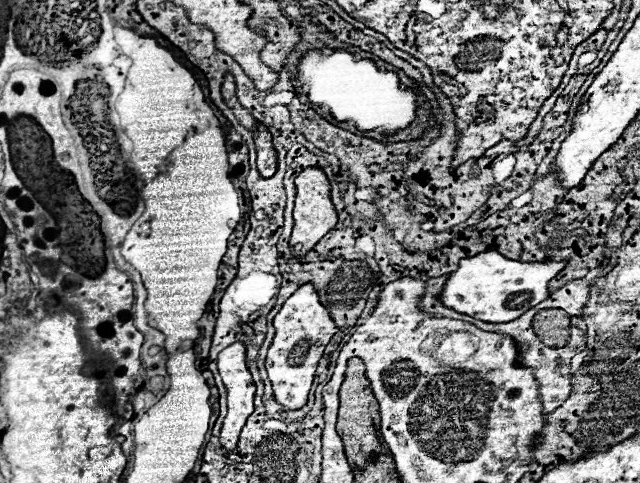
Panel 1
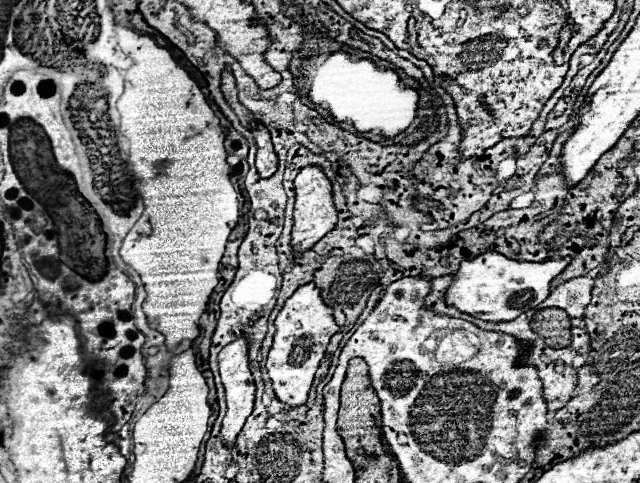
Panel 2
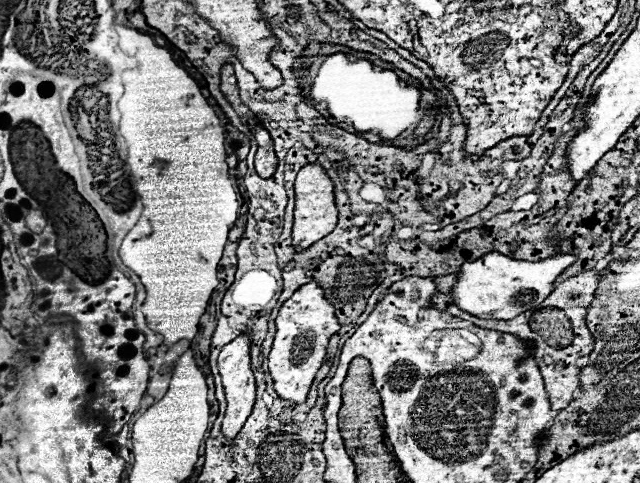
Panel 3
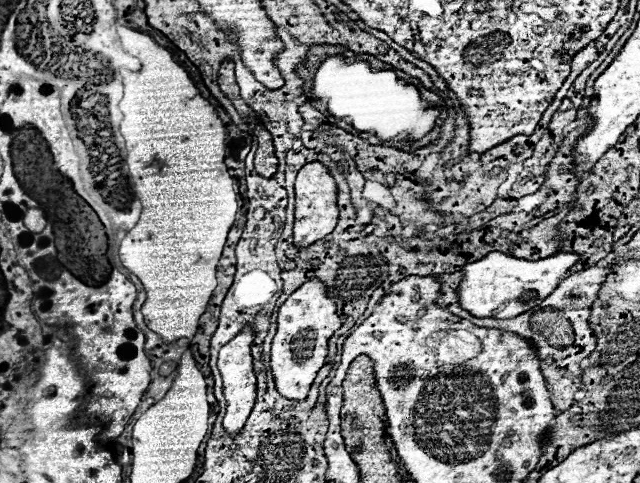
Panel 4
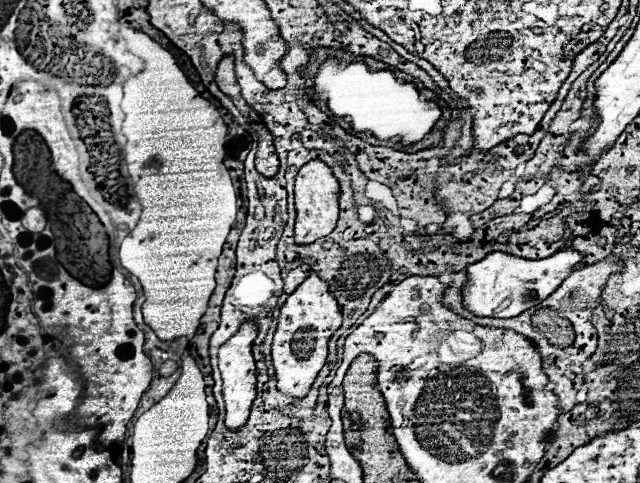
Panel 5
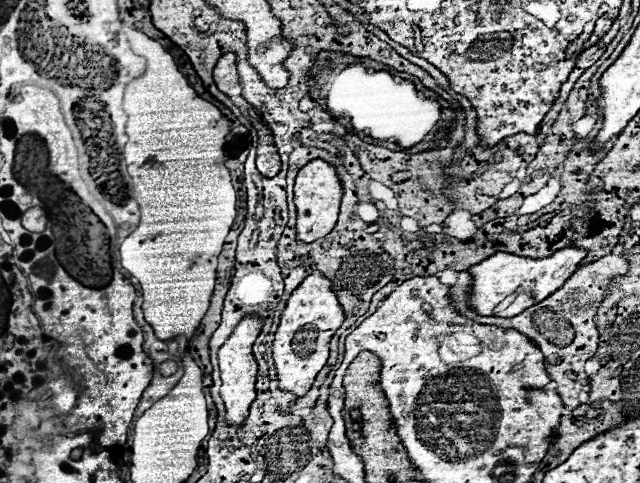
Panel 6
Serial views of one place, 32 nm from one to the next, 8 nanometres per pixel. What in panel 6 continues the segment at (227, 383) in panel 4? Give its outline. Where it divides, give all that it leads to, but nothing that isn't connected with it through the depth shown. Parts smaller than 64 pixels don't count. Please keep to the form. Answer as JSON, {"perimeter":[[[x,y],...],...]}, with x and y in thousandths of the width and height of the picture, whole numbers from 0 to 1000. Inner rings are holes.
{"perimeter":[[[384,654],[372,679],[366,683],[366,692],[350,708],[350,716],[341,725],[341,745],[344,745],[344,778],[347,778],[347,803],[344,803],[344,820],[353,836],[353,874],[356,882],[375,882],[381,878],[381,870],[388,865],[388,845],[400,824],[400,745],[394,737],[394,712],[403,700],[409,679],[409,663],[403,654]]]}

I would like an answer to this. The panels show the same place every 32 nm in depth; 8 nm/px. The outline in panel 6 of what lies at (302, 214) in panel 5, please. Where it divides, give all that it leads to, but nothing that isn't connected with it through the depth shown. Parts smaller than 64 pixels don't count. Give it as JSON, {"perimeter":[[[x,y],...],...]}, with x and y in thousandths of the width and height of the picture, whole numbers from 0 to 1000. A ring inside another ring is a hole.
{"perimeter":[[[494,327],[494,331],[484,331],[478,344],[472,344],[463,364],[463,381],[459,381],[459,418],[463,418],[463,435],[466,435],[463,497],[484,505],[484,501],[516,484],[528,455],[531,414],[534,414],[534,381],[531,381],[531,369],[525,364],[525,352],[519,340]]]}

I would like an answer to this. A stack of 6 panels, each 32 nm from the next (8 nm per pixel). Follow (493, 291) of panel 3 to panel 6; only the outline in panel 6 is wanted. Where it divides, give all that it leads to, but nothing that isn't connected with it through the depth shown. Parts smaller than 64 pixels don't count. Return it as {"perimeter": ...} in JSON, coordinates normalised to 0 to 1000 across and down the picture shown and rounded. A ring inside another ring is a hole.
{"perimeter":[[[897,509],[869,518],[863,530],[853,534],[819,534],[806,526],[791,526],[791,522],[775,522],[763,530],[759,538],[747,542],[744,551],[734,551],[731,563],[738,567],[738,592],[731,605],[731,634],[734,642],[744,642],[744,650],[756,654],[781,654],[781,658],[800,658],[828,634],[838,634],[850,617],[856,617],[863,605],[869,605],[906,551],[906,542],[916,534],[916,518],[903,518]],[[803,609],[800,629],[784,642],[772,646],[775,634]]]}

